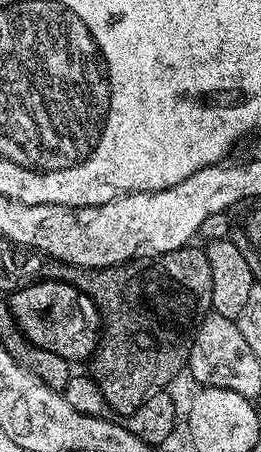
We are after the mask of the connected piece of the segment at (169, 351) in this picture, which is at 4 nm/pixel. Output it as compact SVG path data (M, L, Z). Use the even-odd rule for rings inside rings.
M185 246L178 250L170 250L166 254L158 254L157 256L137 256L134 260L127 260L124 264L116 264L112 268L79 268L73 264L63 264L60 260L52 260L50 264L50 272L64 272L64 283L72 284L78 291L87 296L91 300L98 313L99 323L102 325L102 331L98 336L98 343L95 352L90 357L90 375L96 384L96 390L100 397L103 398L105 405L109 409L113 408L117 412L115 415L120 418L126 418L134 410L138 410L138 406L142 406L142 402L147 396L151 396L153 392L167 389L168 383L175 378L179 372L183 373L188 366L188 355L192 349L192 339L196 336L196 330L204 320L205 316L212 312L212 279L210 278L210 262L208 261L207 251L200 252L193 246Z

